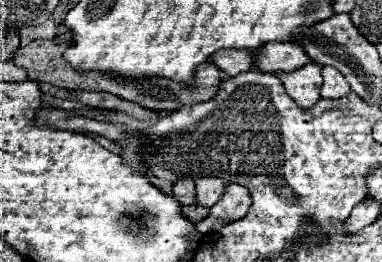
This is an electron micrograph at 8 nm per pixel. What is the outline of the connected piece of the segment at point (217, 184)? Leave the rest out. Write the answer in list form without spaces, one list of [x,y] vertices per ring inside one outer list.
[[[205,176],[205,178],[199,178],[195,186],[197,186],[197,204],[211,208],[213,204],[219,202],[219,196],[223,196],[227,182],[215,176]]]

